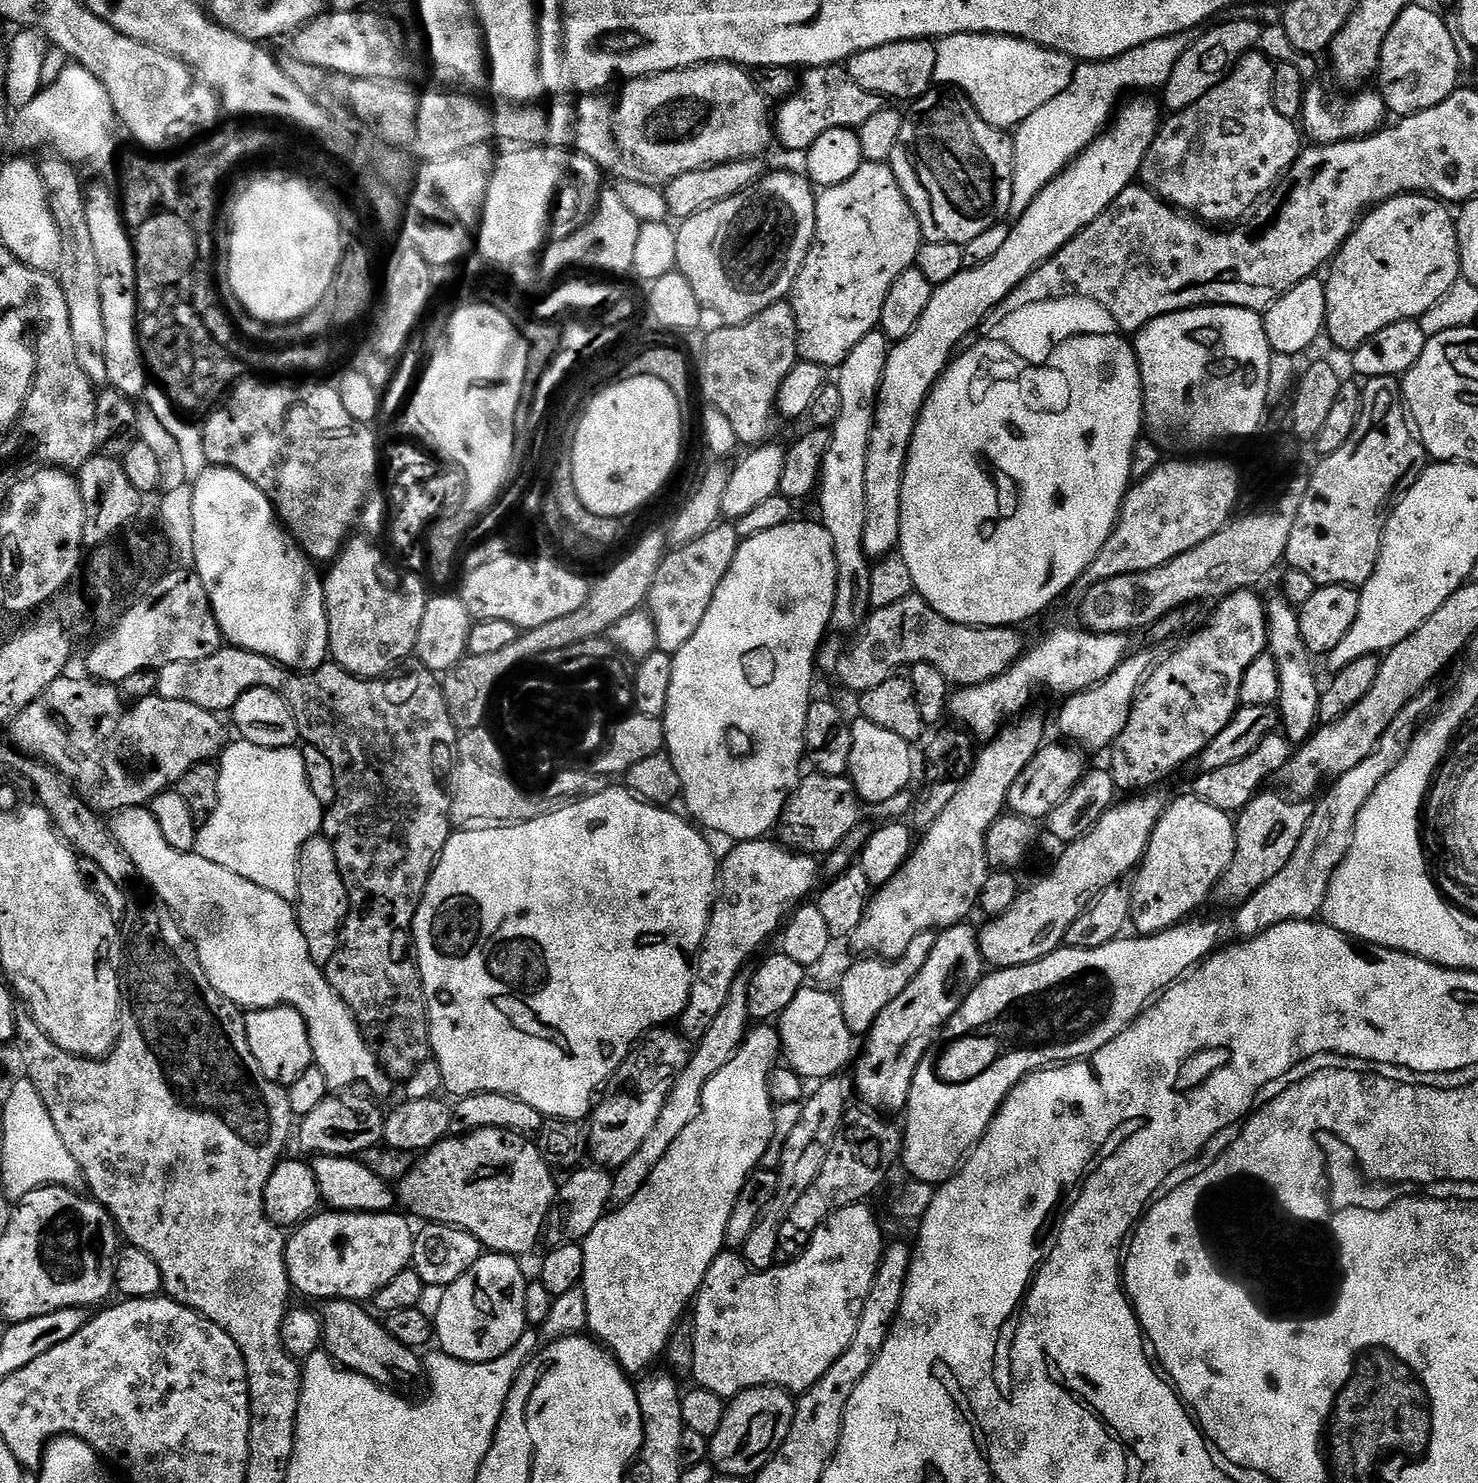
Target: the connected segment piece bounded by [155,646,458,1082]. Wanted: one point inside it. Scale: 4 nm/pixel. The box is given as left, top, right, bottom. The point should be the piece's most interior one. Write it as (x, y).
(388, 823)

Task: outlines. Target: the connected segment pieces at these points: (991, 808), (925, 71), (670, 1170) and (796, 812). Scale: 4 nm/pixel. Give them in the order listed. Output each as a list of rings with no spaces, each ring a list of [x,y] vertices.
[[[1024,714],[1015,721],[1013,726],[1001,727],[995,736],[987,741],[988,744],[979,753],[975,753],[971,768],[967,776],[956,785],[956,793],[948,801],[946,808],[942,810],[937,820],[928,828],[923,829],[921,838],[913,847],[911,856],[905,862],[899,872],[892,876],[880,887],[871,893],[868,905],[864,910],[864,917],[858,926],[852,931],[850,943],[856,954],[863,954],[868,958],[883,958],[897,960],[902,954],[906,954],[906,946],[918,938],[918,934],[953,928],[955,924],[965,923],[969,919],[972,908],[977,907],[980,898],[980,887],[984,881],[986,872],[986,857],[984,843],[988,837],[990,826],[1005,811],[1010,786],[1018,782],[1018,774],[1026,770],[1026,766],[1040,749],[1045,747],[1044,720],[1040,716],[1028,716]]]
[[[931,39],[903,40],[860,53],[847,61],[846,71],[858,86],[862,86],[862,90],[885,101],[896,102],[892,100],[916,100],[934,88],[937,62],[936,44]]]
[[[753,1027],[741,1040],[740,1048],[732,1055],[732,1060],[726,1062],[726,1066],[722,1066],[722,1070],[718,1070],[718,1074],[714,1074],[710,1078],[710,1082],[706,1082],[706,1090],[702,1094],[700,1111],[688,1123],[686,1130],[682,1130],[682,1134],[678,1134],[678,1138],[665,1150],[663,1156],[651,1165],[652,1173],[649,1174],[648,1181],[617,1212],[609,1211],[601,1218],[598,1226],[594,1226],[594,1230],[590,1230],[590,1234],[584,1237],[582,1241],[584,1245],[584,1278],[582,1281],[584,1308],[582,1308],[582,1312],[583,1315],[588,1317],[587,1331],[616,1357],[619,1364],[624,1367],[624,1371],[629,1374],[647,1373],[655,1365],[652,1363],[659,1356],[661,1359],[665,1355],[668,1339],[672,1337],[672,1329],[681,1323],[683,1316],[680,1315],[687,1308],[689,1311],[696,1293],[699,1292],[702,1282],[706,1278],[706,1270],[710,1270],[714,1258],[725,1251],[726,1222],[730,1222],[730,1210],[734,1210],[734,1202],[738,1198],[738,1190],[742,1190],[742,1182],[746,1182],[748,1175],[756,1171],[761,1158],[766,1154],[768,1143],[772,1141],[774,1105],[768,1096],[768,1075],[771,1074],[774,1065],[777,1063],[776,1055],[779,1057],[781,1052],[780,1033],[775,1027]]]
[[[805,775],[795,785],[794,790],[788,793],[788,800],[784,803],[778,821],[778,833],[780,832],[778,840],[789,850],[815,857],[816,852],[831,854],[843,845],[844,839],[861,823],[862,801],[856,795],[856,788],[847,775],[811,775],[808,777]]]

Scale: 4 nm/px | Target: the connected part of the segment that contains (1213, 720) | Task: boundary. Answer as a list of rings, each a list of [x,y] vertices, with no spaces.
[[[1245,590],[1225,596],[1215,605],[1216,613],[1197,636],[1190,637],[1169,660],[1162,661],[1157,668],[1155,665],[1149,671],[1132,704],[1130,722],[1126,722],[1126,730],[1122,730],[1110,749],[1112,781],[1121,793],[1132,794],[1159,785],[1156,783],[1163,776],[1170,775],[1179,764],[1187,760],[1195,761],[1201,750],[1214,742],[1222,730],[1226,730],[1236,709],[1241,707],[1240,691],[1246,670],[1254,666],[1259,656],[1269,651],[1268,610],[1265,601],[1260,601],[1258,593],[1256,590]]]

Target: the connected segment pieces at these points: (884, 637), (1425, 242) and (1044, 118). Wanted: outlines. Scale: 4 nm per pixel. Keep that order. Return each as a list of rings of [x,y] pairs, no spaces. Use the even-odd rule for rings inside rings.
[[[915,594],[889,608],[873,611],[856,638],[856,649],[825,651],[822,656],[823,667],[825,664],[830,671],[836,672],[837,678],[855,694],[882,686],[882,682],[903,669],[900,668],[903,664],[938,666],[949,685],[960,688],[985,684],[1013,668],[1026,651],[1024,636],[1015,627],[971,628],[968,624],[956,624],[938,614],[921,596]]]
[[[1405,194],[1402,196],[1394,196],[1384,204],[1375,205],[1375,207],[1361,219],[1356,231],[1349,236],[1347,242],[1344,243],[1343,248],[1336,253],[1334,257],[1335,264],[1337,263],[1336,269],[1333,270],[1332,277],[1327,277],[1326,280],[1326,287],[1328,290],[1327,339],[1332,339],[1340,348],[1354,350],[1358,346],[1362,346],[1362,342],[1366,342],[1374,334],[1378,334],[1378,330],[1382,330],[1394,322],[1419,320],[1421,316],[1424,316],[1428,310],[1438,303],[1438,301],[1440,301],[1440,299],[1462,279],[1460,243],[1458,242],[1458,234],[1456,233],[1456,222],[1453,213],[1448,213],[1443,207],[1447,208],[1439,199],[1433,198],[1431,195]]]
[[[1187,35],[1168,36],[1166,39],[1158,38],[1154,42],[1143,44],[1135,48],[1134,51],[1127,52],[1114,60],[1077,63],[1076,73],[1070,86],[1066,86],[1066,90],[1062,90],[1062,94],[1058,94],[1058,98],[1046,102],[1046,106],[1042,106],[1042,110],[1038,110],[1030,118],[1026,118],[1026,122],[1020,125],[1015,133],[1015,195],[1017,197],[1035,197],[1037,192],[1041,192],[1046,185],[1058,179],[1091,144],[1104,135],[1106,129],[1113,123],[1114,113],[1117,111],[1118,105],[1129,94],[1152,94],[1148,92],[1154,91],[1155,88],[1156,91],[1163,89],[1164,84],[1170,82],[1170,74],[1174,74],[1174,66],[1178,66],[1178,58],[1182,58],[1182,54],[1186,54],[1186,50],[1190,46],[1188,39]]]

